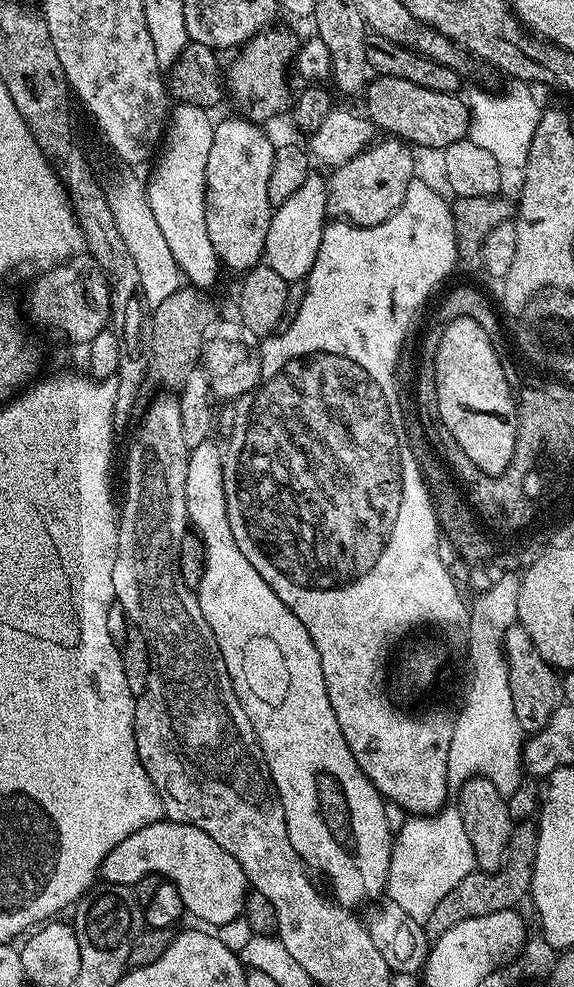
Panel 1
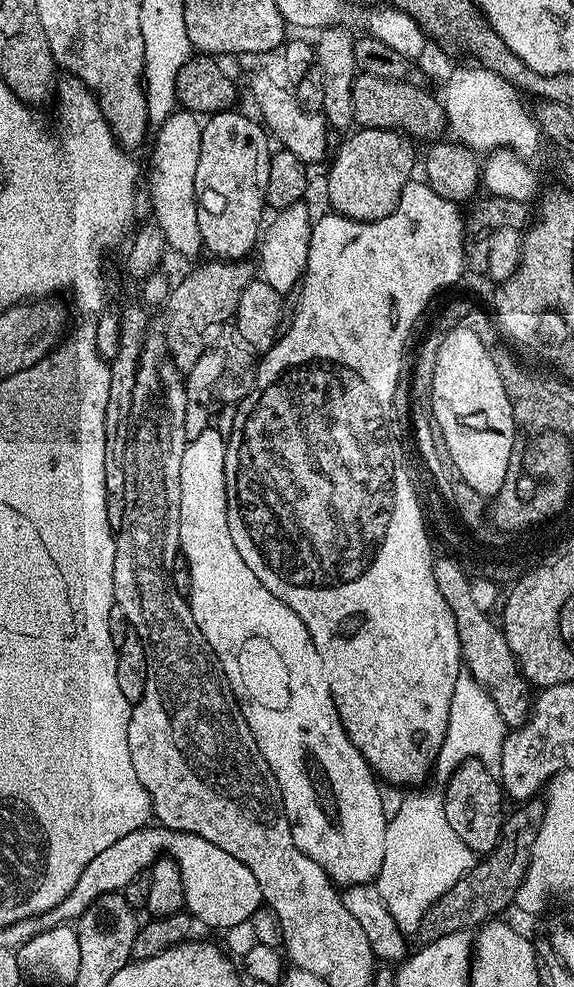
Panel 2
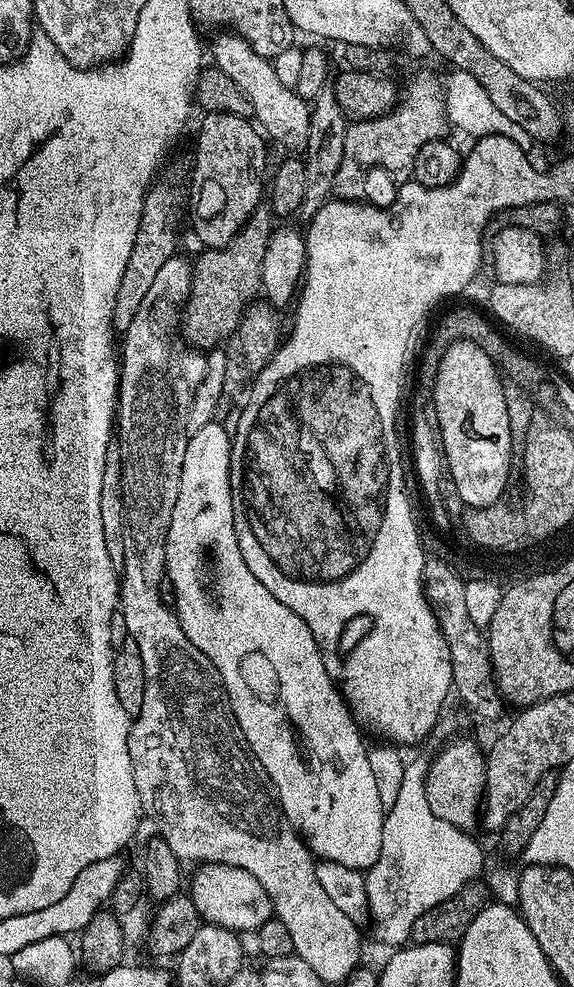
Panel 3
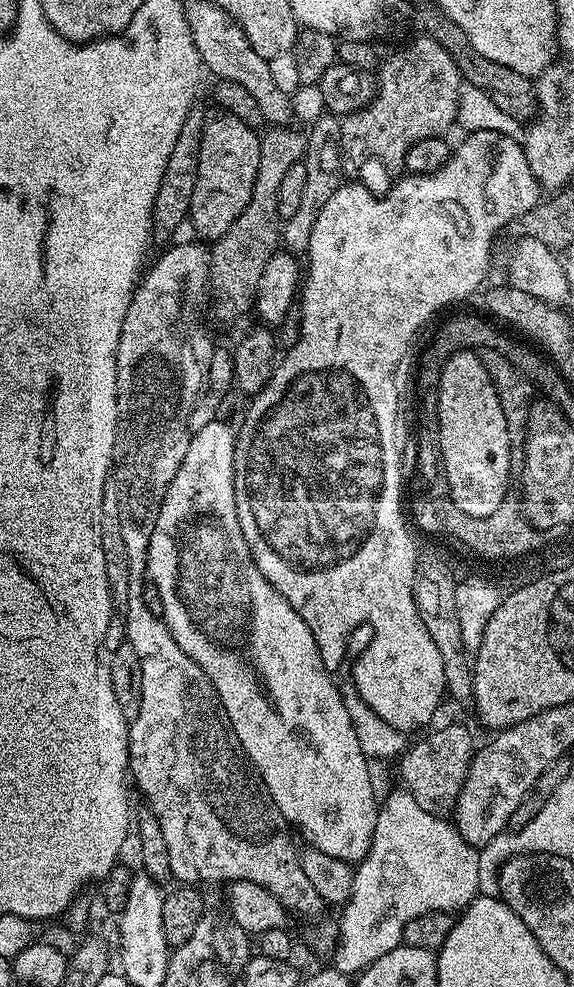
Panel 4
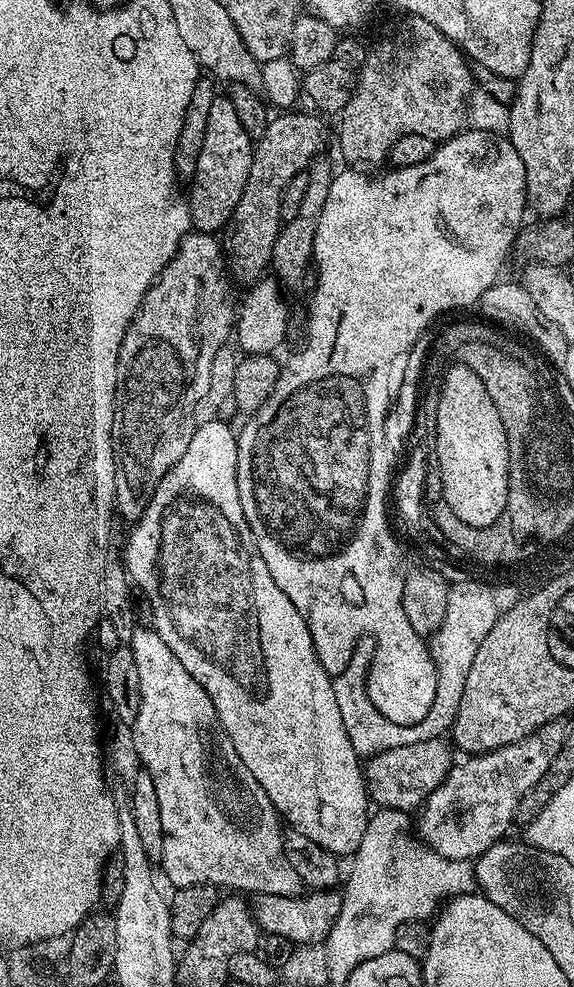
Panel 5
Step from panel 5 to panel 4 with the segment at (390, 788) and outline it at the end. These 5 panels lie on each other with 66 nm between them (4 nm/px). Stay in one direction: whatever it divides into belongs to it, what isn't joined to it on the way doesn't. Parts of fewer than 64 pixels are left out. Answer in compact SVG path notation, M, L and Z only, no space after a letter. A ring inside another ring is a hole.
M448 724L437 732L429 734L425 740L409 747L399 757L400 780L412 797L429 810L440 810L443 804L455 805L460 797L460 789L464 787L464 779L474 755L472 736L460 724Z

